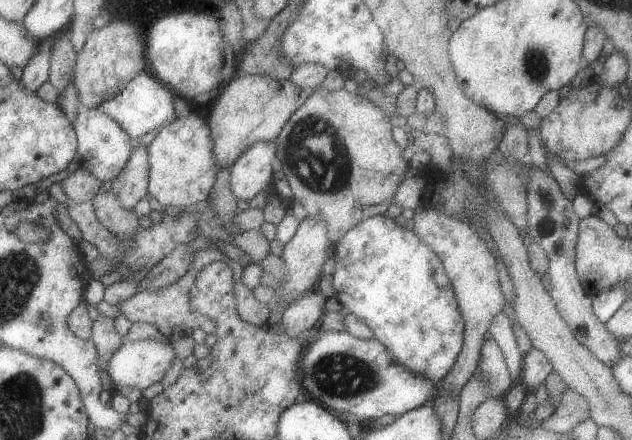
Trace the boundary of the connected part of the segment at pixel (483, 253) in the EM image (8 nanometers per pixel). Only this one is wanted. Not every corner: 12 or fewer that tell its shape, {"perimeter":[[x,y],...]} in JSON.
{"perimeter":[[422,206],[413,231],[455,290],[464,344],[445,382],[459,394],[506,304],[497,260],[468,223]]}

